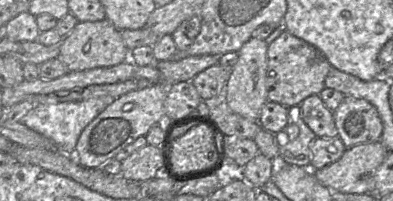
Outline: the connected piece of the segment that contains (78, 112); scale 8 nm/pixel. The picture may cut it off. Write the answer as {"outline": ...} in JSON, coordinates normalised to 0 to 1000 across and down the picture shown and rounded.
{"outline":[[[260,478],[211,502],[94,517],[56,587],[56,612],[132,697],[155,751],[188,771],[196,701],[214,637],[293,493],[298,488],[285,478]]]}

